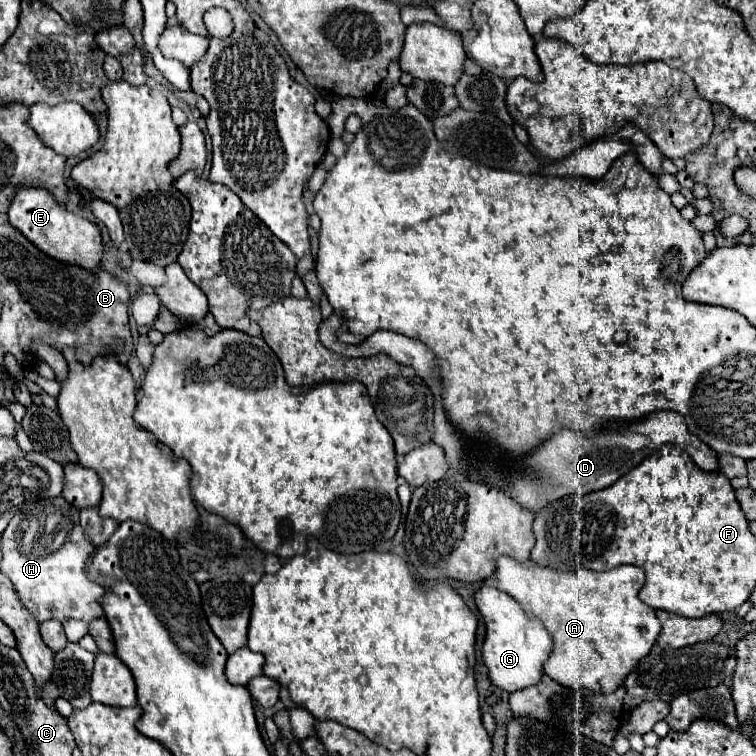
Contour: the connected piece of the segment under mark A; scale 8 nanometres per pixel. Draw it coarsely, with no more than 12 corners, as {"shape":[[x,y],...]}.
{"shape":[[501,554],[495,588],[553,636],[545,674],[613,692],[661,630],[645,572]]}

